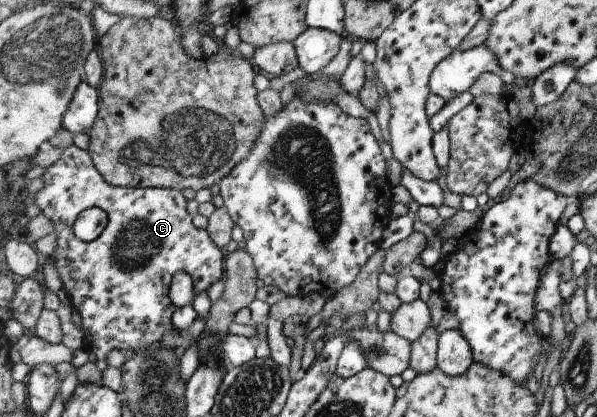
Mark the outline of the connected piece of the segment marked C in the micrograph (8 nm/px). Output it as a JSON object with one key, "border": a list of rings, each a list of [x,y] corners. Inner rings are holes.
{"border":[[[76,144],[65,149],[61,158],[41,177],[44,187],[34,196],[39,206],[56,224],[59,248],[49,257],[59,269],[63,284],[69,293],[71,306],[82,318],[85,348],[97,366],[104,371],[108,356],[114,350],[137,351],[151,346],[173,328],[171,314],[176,304],[169,298],[169,288],[177,272],[188,272],[195,281],[196,296],[224,278],[226,253],[211,236],[209,230],[195,228],[193,218],[187,212],[187,198],[179,189],[163,187],[120,187],[107,182],[97,170],[94,158],[88,150]],[[99,207],[107,212],[109,222],[105,232],[94,241],[84,241],[75,232],[76,220],[85,210]]]}

